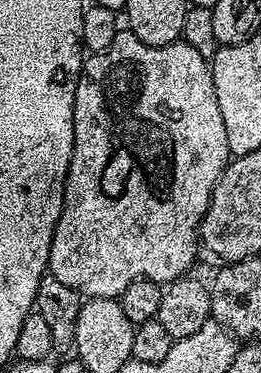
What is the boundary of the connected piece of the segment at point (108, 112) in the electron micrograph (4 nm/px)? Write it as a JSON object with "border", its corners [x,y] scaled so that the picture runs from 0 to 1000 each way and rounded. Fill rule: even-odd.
{"border":[[[460,78],[425,126],[379,145],[345,147],[322,164],[318,188],[303,198],[280,290],[280,418],[241,496],[241,566],[218,590],[218,611],[188,665],[180,708],[192,743],[234,751],[234,761],[264,761],[264,772],[280,772],[322,802],[452,802],[479,772],[494,772],[494,761],[544,745],[636,761],[705,743],[728,727],[716,721],[755,702],[762,606],[801,558],[816,504],[889,421],[877,365],[862,365],[862,322],[847,322],[847,290],[831,279],[831,236],[816,236],[808,172],[785,145],[778,155],[774,139],[755,126],[728,123],[713,107],[655,113],[644,123],[575,123],[525,107],[525,97],[498,80]]]}

